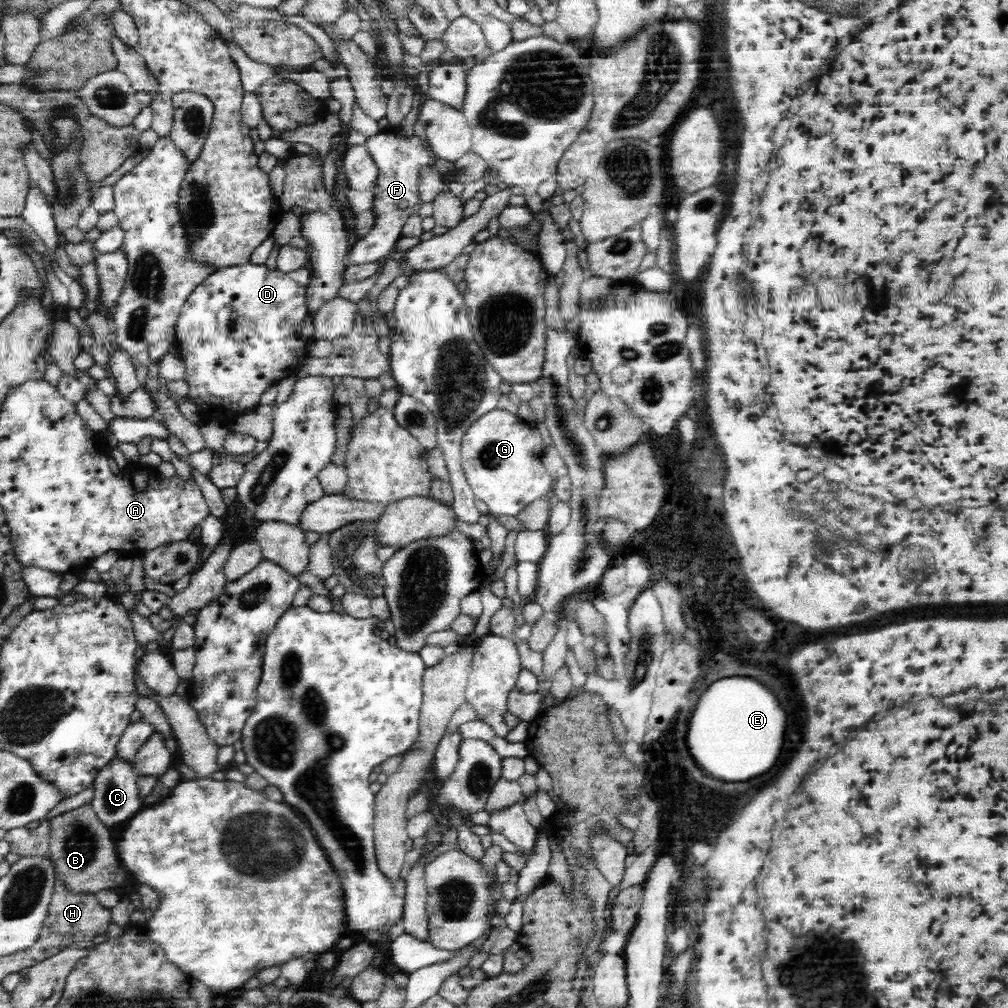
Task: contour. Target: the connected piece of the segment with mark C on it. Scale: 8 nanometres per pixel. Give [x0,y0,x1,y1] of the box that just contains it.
[91,757,144,833]

